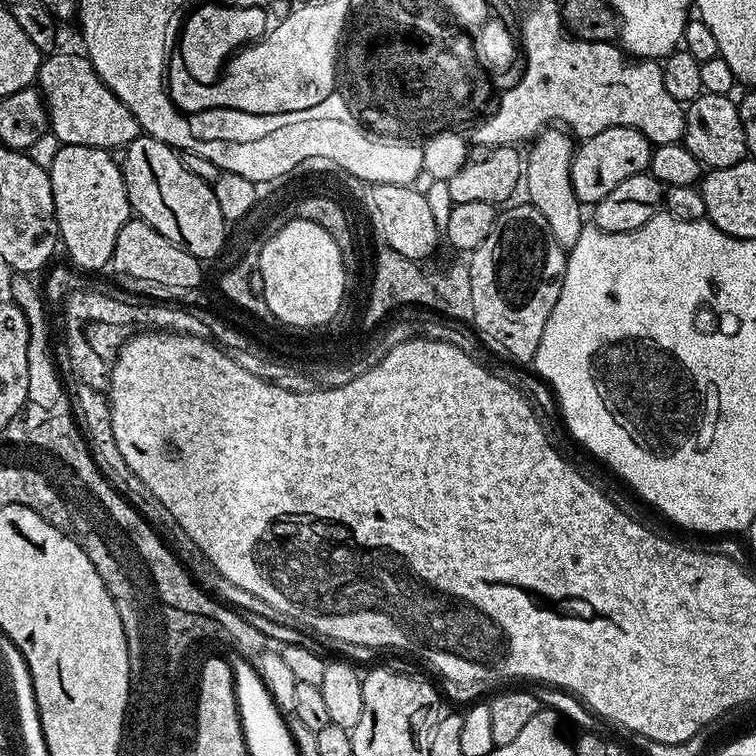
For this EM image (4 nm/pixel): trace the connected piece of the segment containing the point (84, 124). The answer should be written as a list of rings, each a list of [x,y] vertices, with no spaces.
[[[57,50],[45,55],[40,61],[38,91],[48,106],[51,135],[57,136],[61,145],[81,144],[91,148],[112,149],[116,146],[131,144],[137,136],[141,135],[140,123],[134,118],[130,109],[108,89],[106,82],[102,82],[102,78],[94,70],[94,66],[89,62],[87,55],[77,52]]]

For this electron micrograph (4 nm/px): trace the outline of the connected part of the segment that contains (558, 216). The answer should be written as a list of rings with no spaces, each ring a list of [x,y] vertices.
[[[548,126],[539,136],[531,141],[532,149],[528,152],[528,161],[523,161],[524,184],[528,187],[528,196],[537,208],[539,219],[552,231],[552,236],[564,247],[571,249],[578,234],[585,228],[585,221],[580,221],[582,205],[572,189],[572,157],[574,140],[563,127]]]

